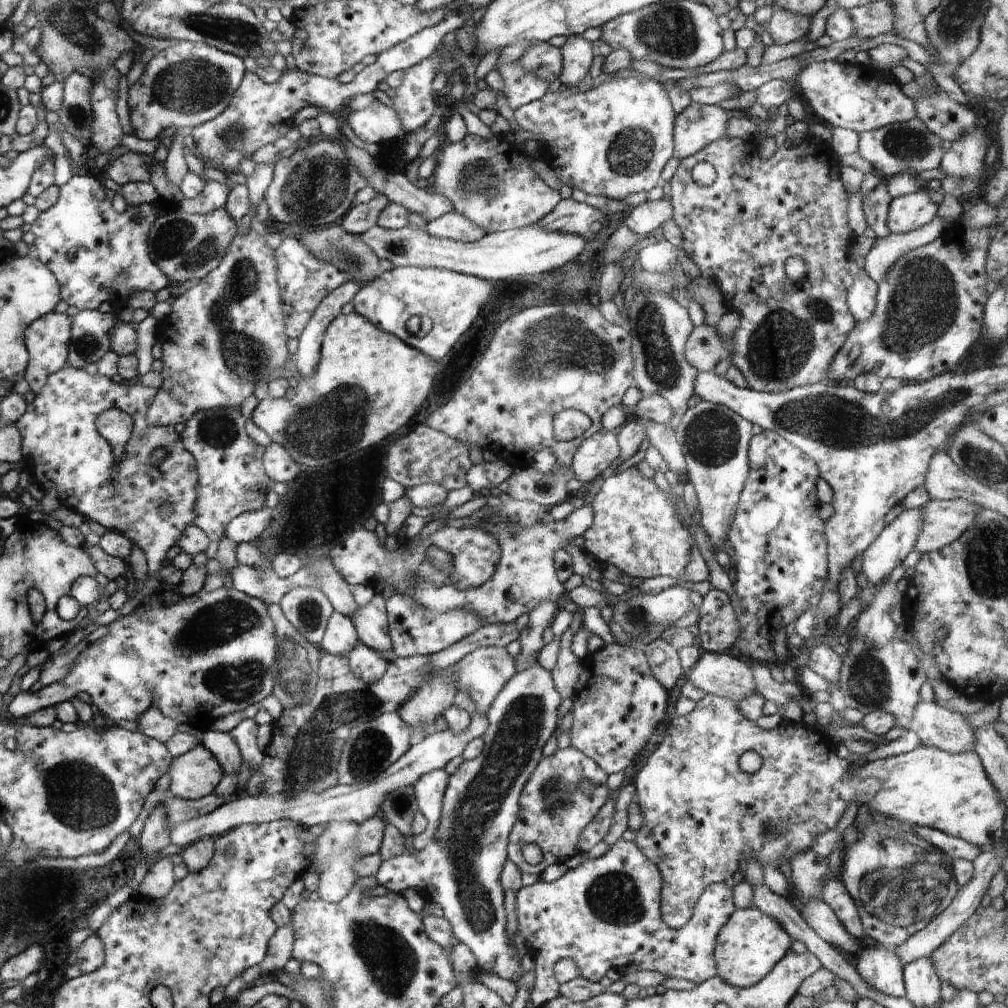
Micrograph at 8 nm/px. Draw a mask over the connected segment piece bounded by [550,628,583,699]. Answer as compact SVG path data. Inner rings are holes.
M568 628L561 637L560 653L554 670L550 671L554 685L562 699L576 698L582 680L581 660L571 652L571 641L574 632Z

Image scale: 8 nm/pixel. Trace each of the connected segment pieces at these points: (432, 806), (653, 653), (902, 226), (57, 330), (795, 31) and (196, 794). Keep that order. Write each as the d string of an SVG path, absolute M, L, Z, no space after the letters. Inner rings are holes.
M444 768L432 770L422 774L422 778L414 784L413 790L419 812L424 814L428 826L421 834L412 836L412 847L422 850L432 842L438 826L440 826L440 814L442 811L442 798L448 788L449 775Z
M661 637L643 646L652 675L668 691L672 691L683 682L685 673L682 669L678 650Z
M924 190L894 198L888 206L889 233L907 234L925 226L939 214L938 208Z
M58 312L49 313L46 317L38 318L34 320L28 328L26 328L26 346L28 346L28 353L32 358L32 366L30 366L30 360L28 360L28 368L26 368L26 374L24 379L30 385L30 389L38 394L44 386L46 378L50 374L55 374L67 364L68 344L71 338L71 317L65 314L58 314Z
M772 4L772 17L766 30L776 45L785 45L807 36L811 24L812 16L790 14L778 8L776 4Z
M199 743L182 756L173 758L168 793L184 800L198 800L214 793L223 774L220 762Z

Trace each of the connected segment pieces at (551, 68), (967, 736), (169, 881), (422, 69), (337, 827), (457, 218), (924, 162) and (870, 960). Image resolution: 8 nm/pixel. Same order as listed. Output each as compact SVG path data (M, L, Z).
M536 41L519 59L522 70L531 71L536 78L552 83L561 76L563 57L560 48L555 48L548 41Z
M920 700L907 730L912 730L926 747L947 752L973 752L976 738L966 714L950 712L936 702Z
M166 857L161 860L156 860L149 867L144 880L136 886L141 897L151 900L164 898L168 894L168 890L174 886L173 869L174 864L170 861L170 858Z
M434 52L420 64L406 68L402 84L394 88L396 91L391 95L391 107L405 134L425 126L432 117L436 109L431 95L432 82L437 68L444 61L444 58Z
M330 822L326 826L326 830L322 832L322 836L314 840L314 856L313 862L320 864L318 894L320 899L325 902L335 904L340 902L356 884L358 876L354 872L354 864L363 856L358 854L358 844L356 844L356 836L358 836L358 824L354 822L343 822L336 824Z
M454 210L440 216L437 220L432 220L427 224L425 230L436 238L448 238L459 242L477 242L486 234L484 228L480 228Z
M920 118L902 124L882 126L877 130L862 132L858 138L858 153L872 164L880 176L896 176L901 173L919 174L938 169L945 154L944 142L930 132Z
M882 945L864 947L857 953L856 970L874 990L894 997L906 997L900 958Z

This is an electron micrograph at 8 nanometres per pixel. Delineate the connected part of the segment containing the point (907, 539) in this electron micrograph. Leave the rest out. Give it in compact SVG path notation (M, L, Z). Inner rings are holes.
M905 507L863 553L863 572L873 587L887 581L892 570L915 549L922 530L922 507Z

